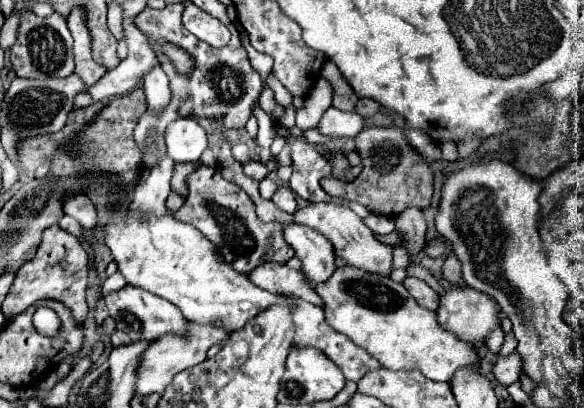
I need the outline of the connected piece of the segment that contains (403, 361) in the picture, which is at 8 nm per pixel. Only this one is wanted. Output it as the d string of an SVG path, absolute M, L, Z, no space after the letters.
M345 266L339 268L327 282L319 284L317 294L325 300L325 316L329 326L345 334L357 346L365 348L375 360L379 360L389 370L419 370L423 372L423 376L435 382L451 382L453 374L459 368L465 366L469 370L477 370L481 364L481 356L471 344L457 338L453 332L441 328L437 322L437 314L415 304L415 298L409 296L405 286L393 282L391 278L369 274L353 266Z

